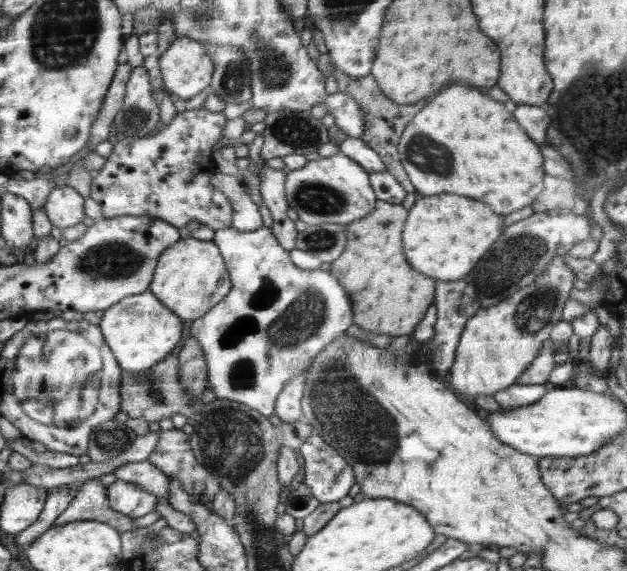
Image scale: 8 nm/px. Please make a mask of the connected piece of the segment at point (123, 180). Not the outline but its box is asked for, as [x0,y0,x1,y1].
[92,108,235,231]

